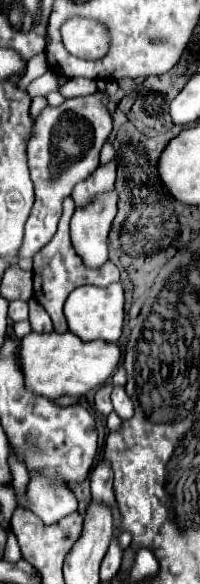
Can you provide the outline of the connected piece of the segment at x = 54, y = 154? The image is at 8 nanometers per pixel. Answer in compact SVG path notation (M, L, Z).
M107 82L105 92L85 98L69 98L61 106L47 106L37 118L33 138L29 140L29 170L35 184L35 204L25 224L25 236L19 258L35 256L55 234L61 218L61 202L71 194L73 186L85 180L99 166L99 152L113 130L113 120L107 108L107 96L117 92L117 82Z

